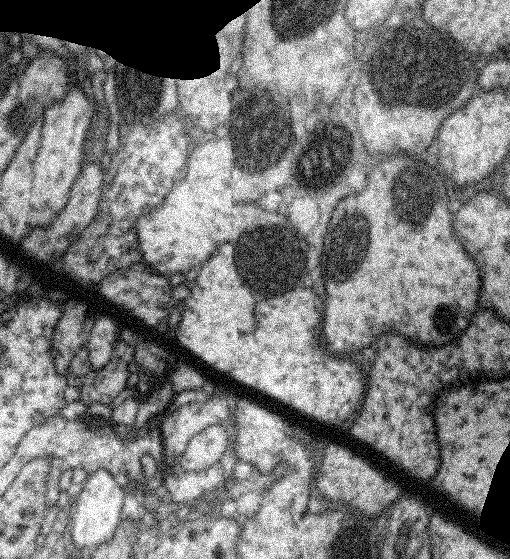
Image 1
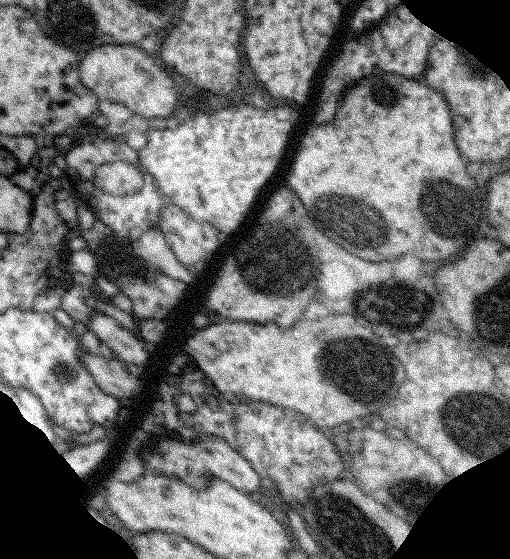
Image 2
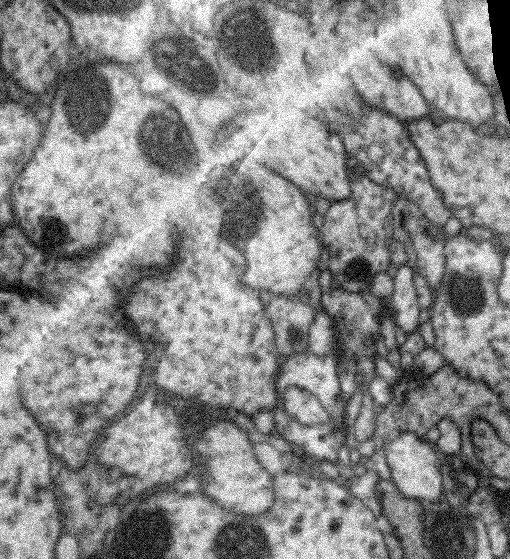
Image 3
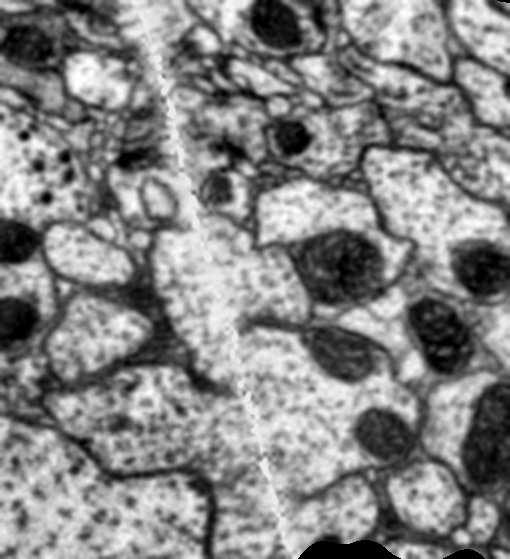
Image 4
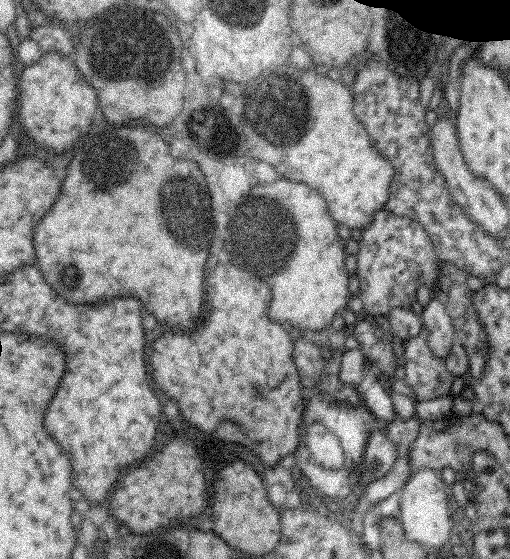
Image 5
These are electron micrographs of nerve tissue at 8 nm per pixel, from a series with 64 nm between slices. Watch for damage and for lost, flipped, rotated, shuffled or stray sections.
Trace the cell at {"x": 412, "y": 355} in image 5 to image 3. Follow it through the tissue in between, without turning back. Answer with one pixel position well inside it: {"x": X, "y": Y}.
{"x": 414, "y": 344}

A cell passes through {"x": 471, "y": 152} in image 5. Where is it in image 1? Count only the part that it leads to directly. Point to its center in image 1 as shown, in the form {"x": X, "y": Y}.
{"x": 38, "y": 180}

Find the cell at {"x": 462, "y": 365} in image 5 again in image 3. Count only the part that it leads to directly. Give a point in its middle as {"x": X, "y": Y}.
{"x": 424, "y": 296}

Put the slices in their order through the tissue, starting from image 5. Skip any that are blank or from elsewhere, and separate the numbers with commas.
5, 1, 2, 3, 4

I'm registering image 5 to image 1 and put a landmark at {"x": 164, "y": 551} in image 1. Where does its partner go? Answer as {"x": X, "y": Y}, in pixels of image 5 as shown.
{"x": 346, "y": 546}

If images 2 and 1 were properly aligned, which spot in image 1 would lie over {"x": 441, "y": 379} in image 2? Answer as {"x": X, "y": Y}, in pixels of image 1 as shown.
{"x": 304, "y": 61}

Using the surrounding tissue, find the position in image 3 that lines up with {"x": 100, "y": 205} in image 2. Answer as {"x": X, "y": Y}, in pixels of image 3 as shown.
{"x": 334, "y": 398}

